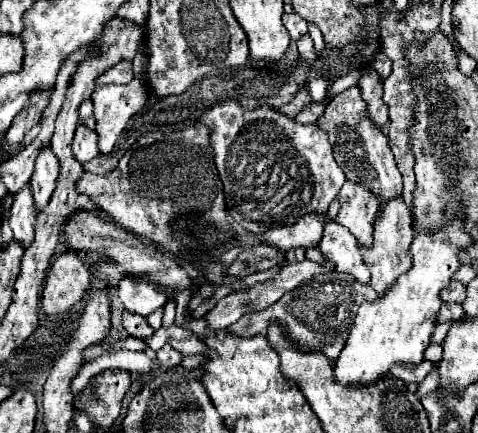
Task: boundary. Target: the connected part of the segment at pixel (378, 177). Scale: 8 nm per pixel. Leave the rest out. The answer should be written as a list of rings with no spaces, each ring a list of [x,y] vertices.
[[[350,86],[348,90],[336,94],[328,102],[324,114],[318,118],[316,124],[328,134],[328,140],[334,150],[334,158],[344,170],[346,178],[358,180],[364,186],[372,188],[380,198],[380,206],[388,198],[394,198],[402,192],[402,176],[396,168],[392,150],[388,146],[388,136],[382,132],[380,126],[372,124],[368,116],[368,106],[364,104],[364,98],[358,86]]]

